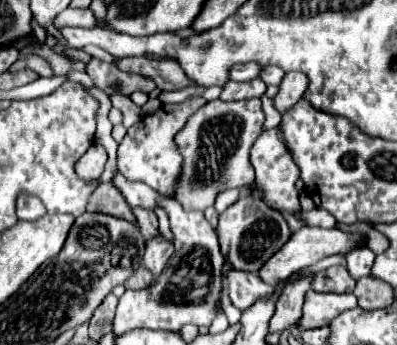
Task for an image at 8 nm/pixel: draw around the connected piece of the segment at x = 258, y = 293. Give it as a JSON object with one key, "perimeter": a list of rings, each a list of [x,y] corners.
{"perimeter":[[[230,270],[226,280],[230,290],[230,300],[238,310],[246,310],[260,298],[270,296],[274,292],[274,286],[264,284],[256,274],[250,274],[246,270]]]}

